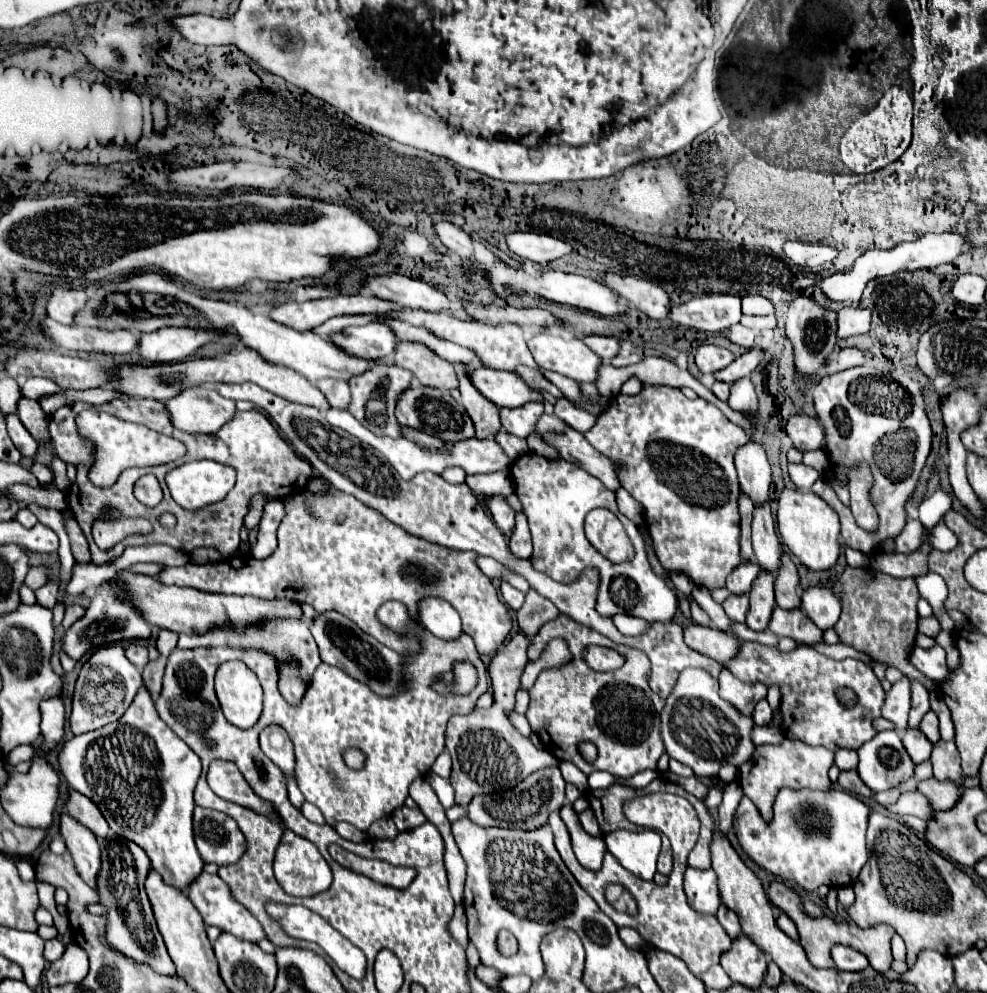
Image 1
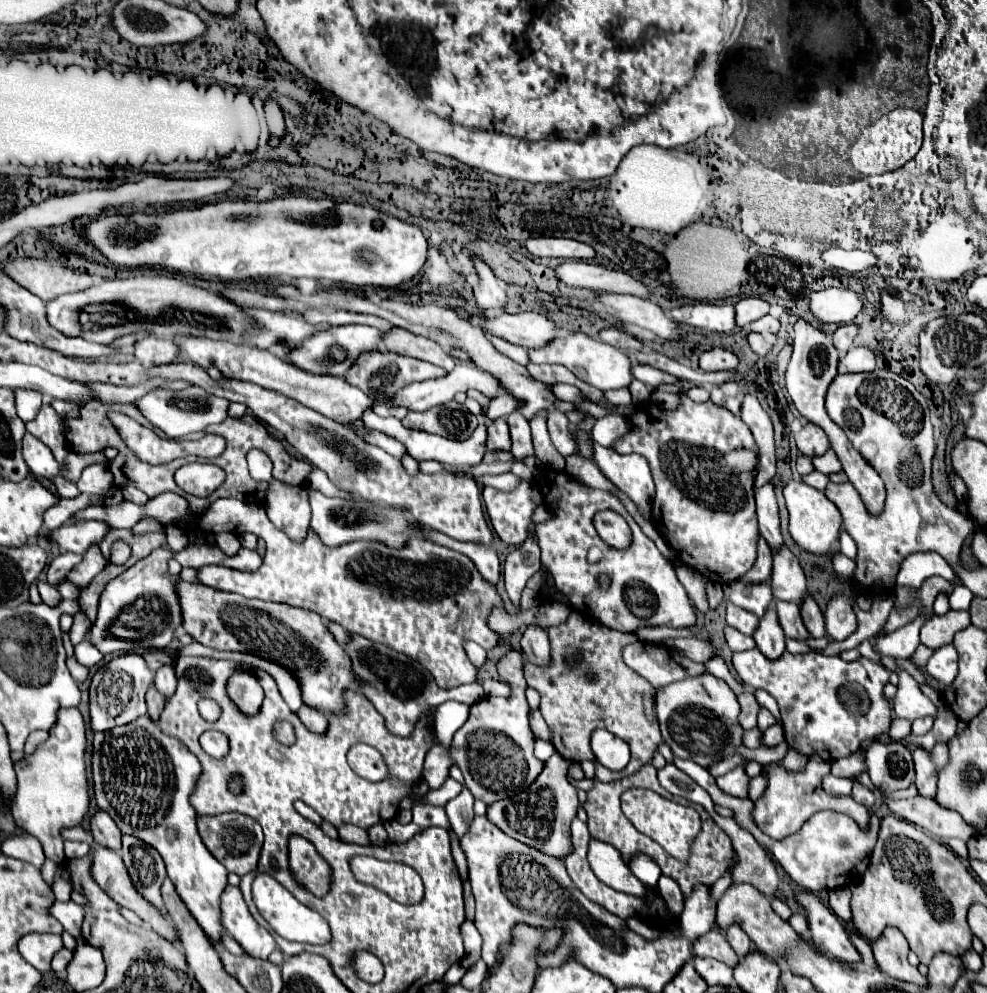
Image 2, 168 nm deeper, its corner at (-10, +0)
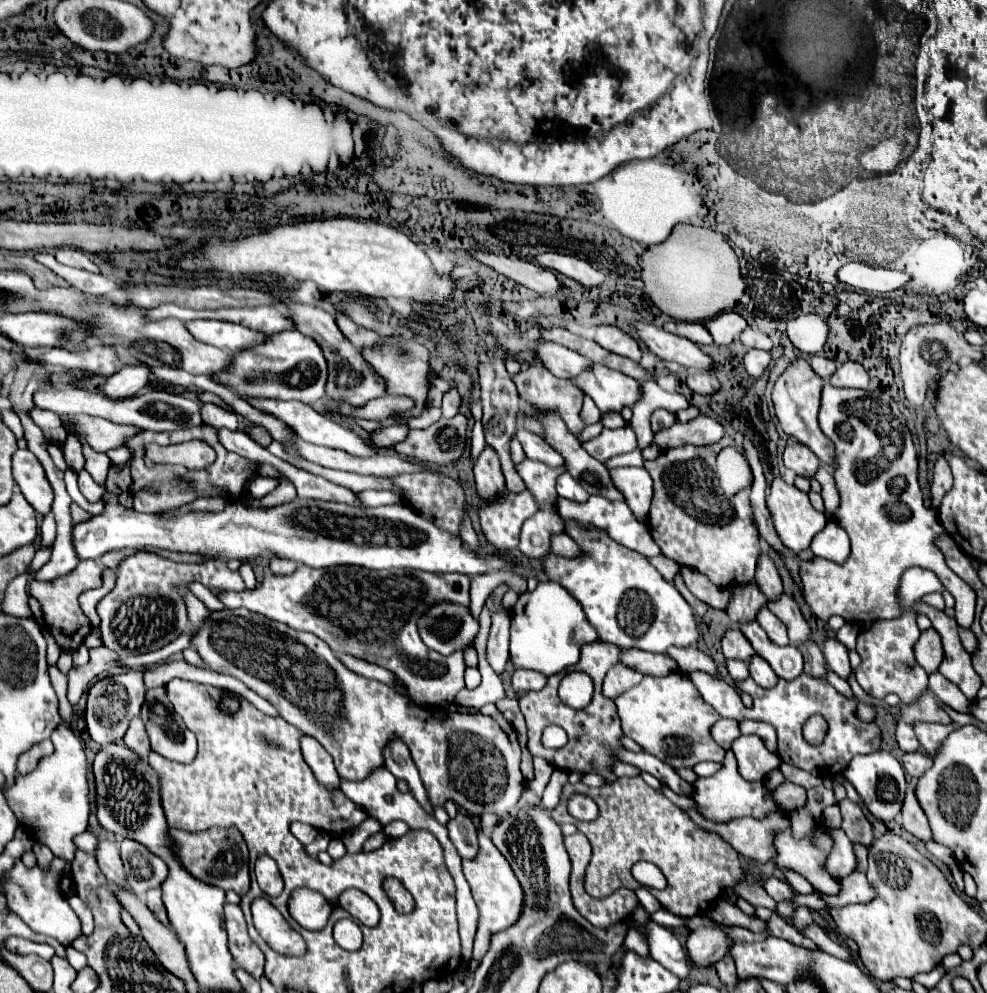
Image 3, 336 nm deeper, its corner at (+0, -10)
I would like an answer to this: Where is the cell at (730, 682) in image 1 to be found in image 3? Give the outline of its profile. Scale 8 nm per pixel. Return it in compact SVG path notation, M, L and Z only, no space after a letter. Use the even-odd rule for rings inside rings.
M722 718L720 722L716 722L716 726L712 726L712 736L716 742L720 742L720 746L728 750L732 742L740 736L740 722L732 718Z

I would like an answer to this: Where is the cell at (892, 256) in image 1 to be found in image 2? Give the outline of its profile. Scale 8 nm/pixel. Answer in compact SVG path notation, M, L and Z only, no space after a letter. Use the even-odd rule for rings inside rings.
M826 288L810 296L810 312L820 324L850 324L860 308L860 296L844 288Z

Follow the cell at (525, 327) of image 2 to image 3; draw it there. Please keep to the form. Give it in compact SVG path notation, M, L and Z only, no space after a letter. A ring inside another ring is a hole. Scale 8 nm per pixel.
M538 338L536 360L544 364L558 378L572 378L580 374L580 370L586 370L590 366L588 358L544 338Z

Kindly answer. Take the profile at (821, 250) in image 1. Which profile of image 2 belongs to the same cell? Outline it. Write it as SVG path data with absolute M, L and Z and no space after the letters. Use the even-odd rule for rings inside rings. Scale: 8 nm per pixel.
M828 248L824 254L822 254L824 262L832 264L834 268L842 268L842 270L848 270L848 272L862 272L866 268L872 268L876 266L878 258L870 252L864 252L864 250L842 250L842 248Z

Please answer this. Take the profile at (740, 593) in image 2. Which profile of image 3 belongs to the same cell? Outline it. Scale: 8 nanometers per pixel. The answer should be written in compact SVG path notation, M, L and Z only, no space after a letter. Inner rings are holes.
M756 620L744 622L740 626L740 630L750 640L756 654L760 654L762 658L768 660L768 664L778 674L778 678L792 680L802 674L802 654L796 646L784 646L784 648L776 646L774 642L770 642L770 638L766 636L766 632L762 630L762 626Z

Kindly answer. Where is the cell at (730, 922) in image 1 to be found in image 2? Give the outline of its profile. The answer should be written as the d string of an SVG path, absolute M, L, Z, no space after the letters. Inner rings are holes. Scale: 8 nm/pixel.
M732 926L728 932L726 932L726 940L728 944L734 948L734 952L738 954L738 958L742 960L748 952L750 952L750 940L744 932L740 932L738 926Z

